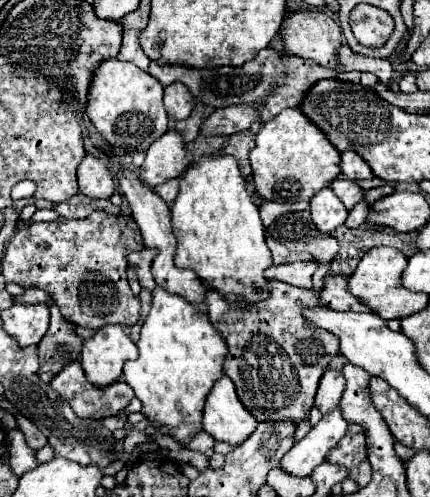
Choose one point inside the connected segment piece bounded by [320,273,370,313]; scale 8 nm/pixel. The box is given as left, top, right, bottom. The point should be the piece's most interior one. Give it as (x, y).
(335, 294)

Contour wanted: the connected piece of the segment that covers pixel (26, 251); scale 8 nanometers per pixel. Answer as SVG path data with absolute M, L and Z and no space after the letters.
M94 211L86 219L66 219L60 217L52 223L30 223L20 227L6 245L2 259L2 275L6 281L18 283L22 287L40 287L48 295L52 295L58 305L62 317L74 325L96 329L104 323L126 323L132 325L140 315L140 301L132 295L128 279L126 279L126 255L134 249L142 247L142 235L132 219L132 215L120 213L110 215L106 211Z

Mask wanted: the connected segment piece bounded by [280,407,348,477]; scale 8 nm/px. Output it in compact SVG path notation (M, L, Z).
M334 407L330 413L326 413L318 425L310 429L310 433L298 441L280 461L284 471L292 475L306 477L312 473L314 467L318 467L328 451L346 435L348 421L342 417L340 407Z

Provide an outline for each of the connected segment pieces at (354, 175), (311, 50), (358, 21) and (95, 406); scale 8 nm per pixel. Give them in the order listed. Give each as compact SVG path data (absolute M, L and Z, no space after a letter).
M346 151L342 153L342 173L348 177L348 179L354 179L354 181L364 181L364 179L374 179L374 173L370 169L370 165L360 159L360 155L356 155L354 151Z
M306 9L296 11L296 13L292 13L290 17L284 19L280 35L284 35L286 51L290 55L320 63L322 67L330 67L330 69L336 69L340 65L338 63L338 49L342 47L344 35L340 31L338 21L334 21L334 17L330 13L326 13L326 11L306 11Z
M358 5L350 15L350 25L362 45L382 45L394 29L392 17L370 5Z
M70 361L68 365L64 365L62 371L58 371L58 373L52 377L50 387L72 407L72 411L74 411L78 417L88 417L88 419L104 419L104 417L116 415L118 411L122 411L122 409L134 399L134 391L132 391L132 387L130 387L126 381L114 381L114 383L106 385L106 387L96 387L96 385L92 385L92 383L86 379L80 361Z

